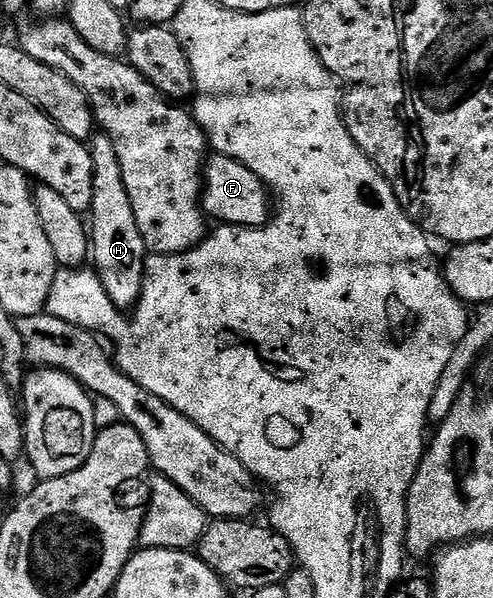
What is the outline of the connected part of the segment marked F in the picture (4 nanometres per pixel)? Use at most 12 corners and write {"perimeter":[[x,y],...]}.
{"perimeter":[[227,156],[205,162],[202,210],[211,221],[261,228],[272,193]]}

